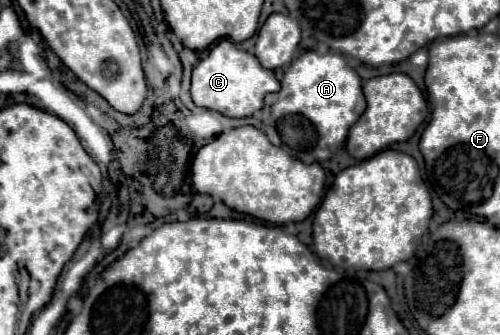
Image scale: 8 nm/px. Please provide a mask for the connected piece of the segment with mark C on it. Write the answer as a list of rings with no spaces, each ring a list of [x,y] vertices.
[[[223,39],[199,65],[193,69],[191,77],[191,97],[197,107],[205,107],[211,111],[219,111],[225,117],[249,117],[263,107],[263,99],[267,93],[277,91],[279,81],[273,71],[263,69],[255,55],[237,49],[231,41]]]

